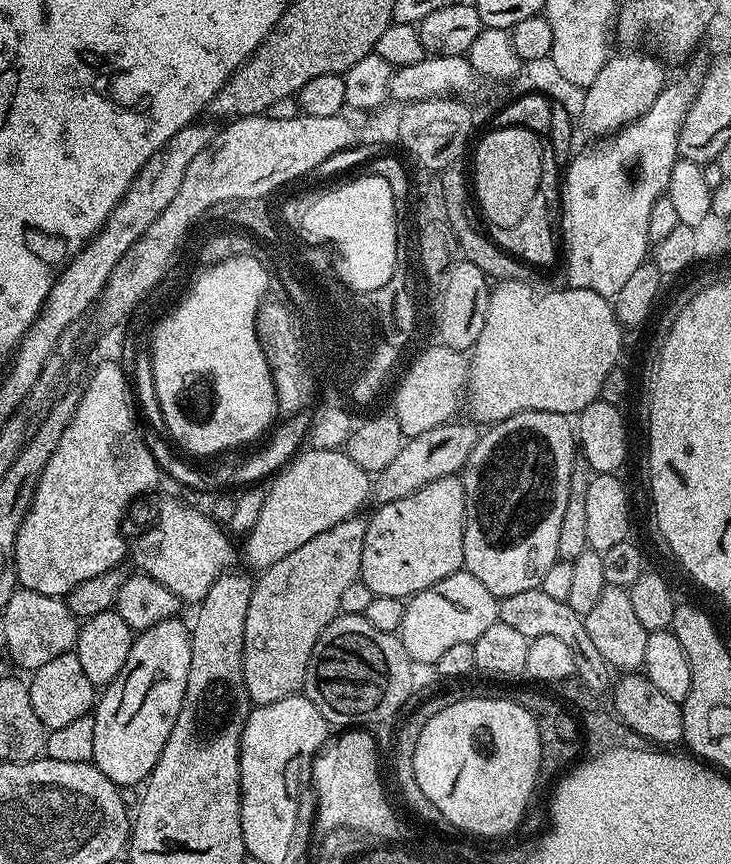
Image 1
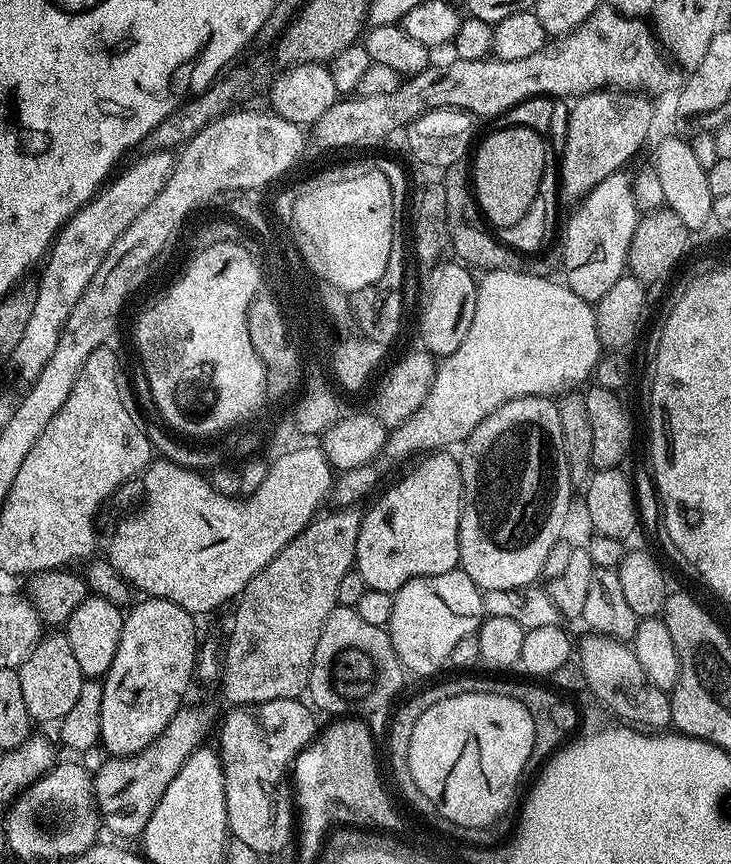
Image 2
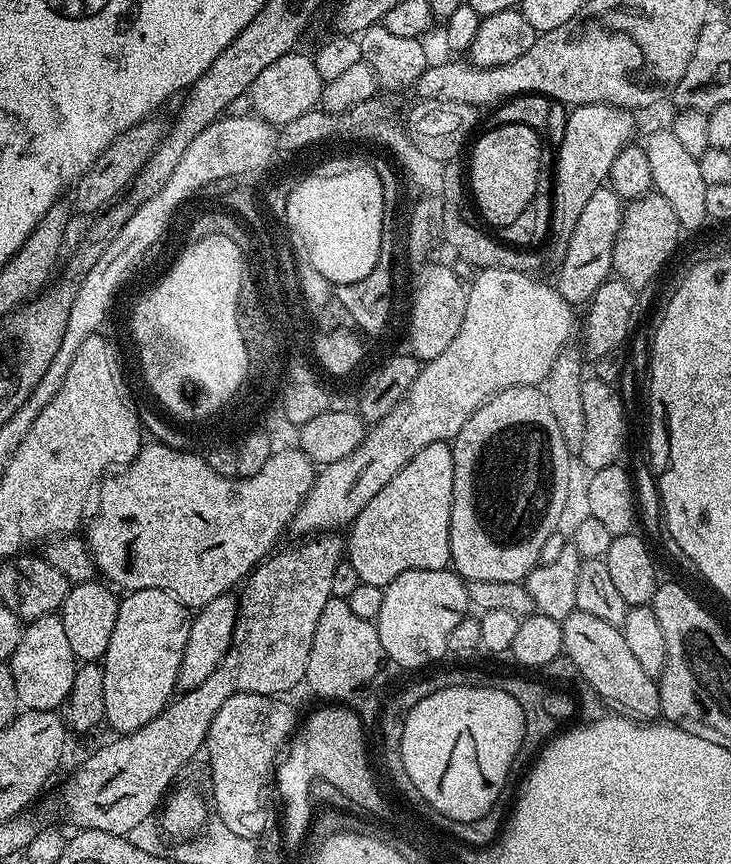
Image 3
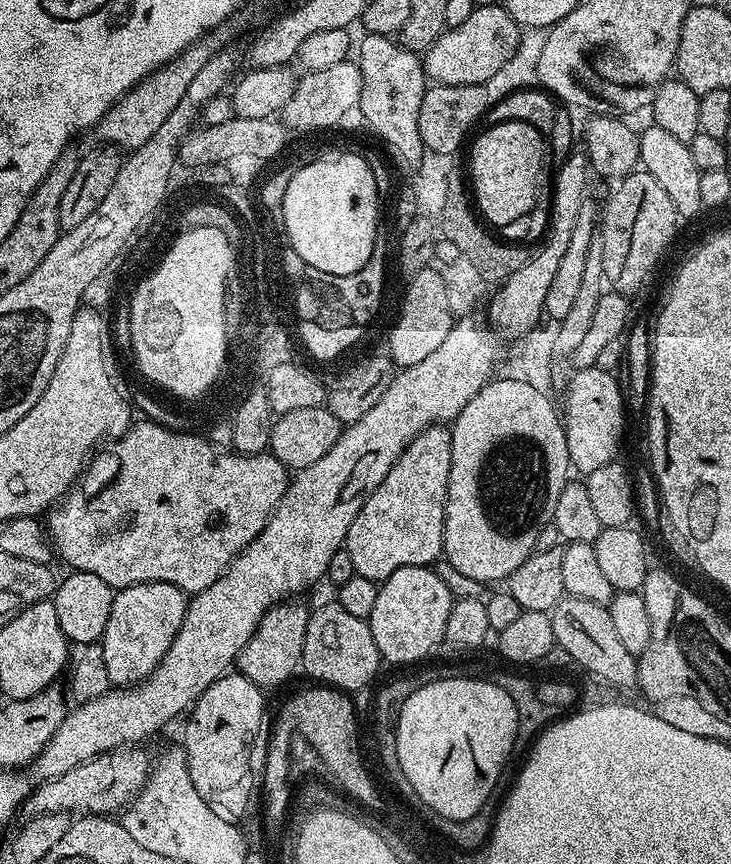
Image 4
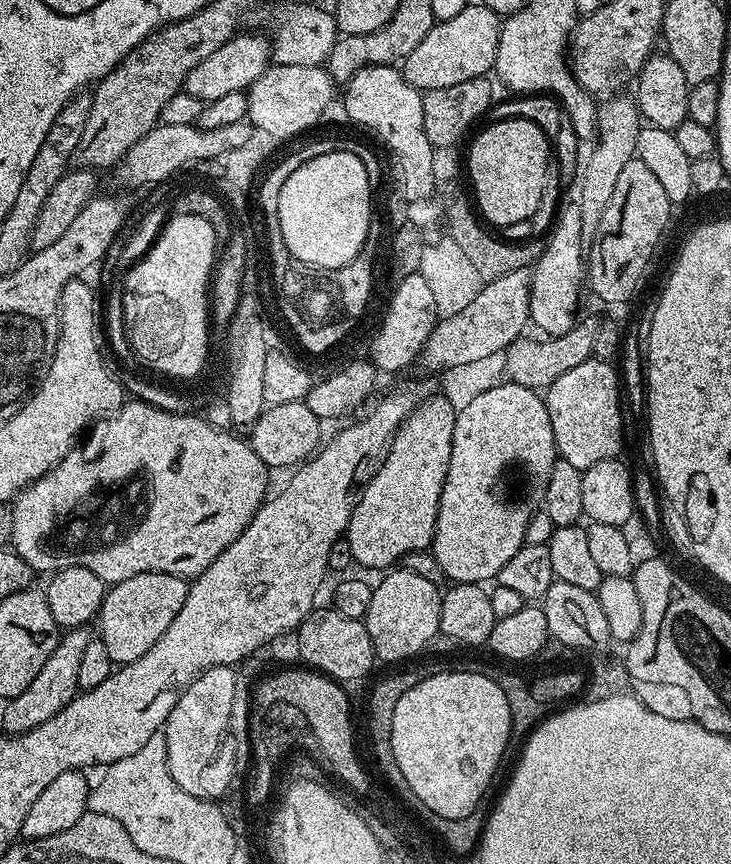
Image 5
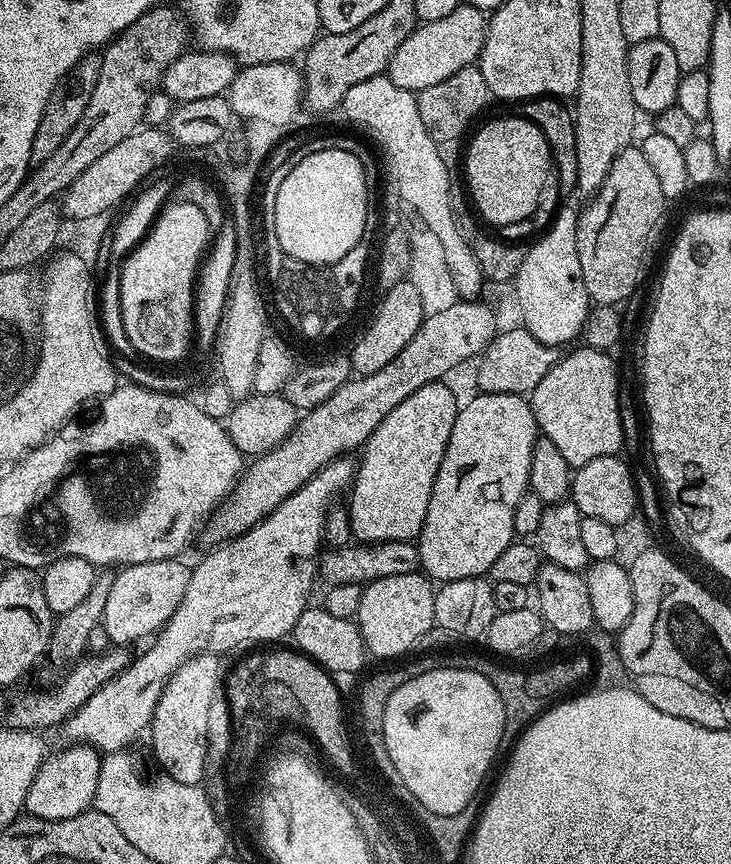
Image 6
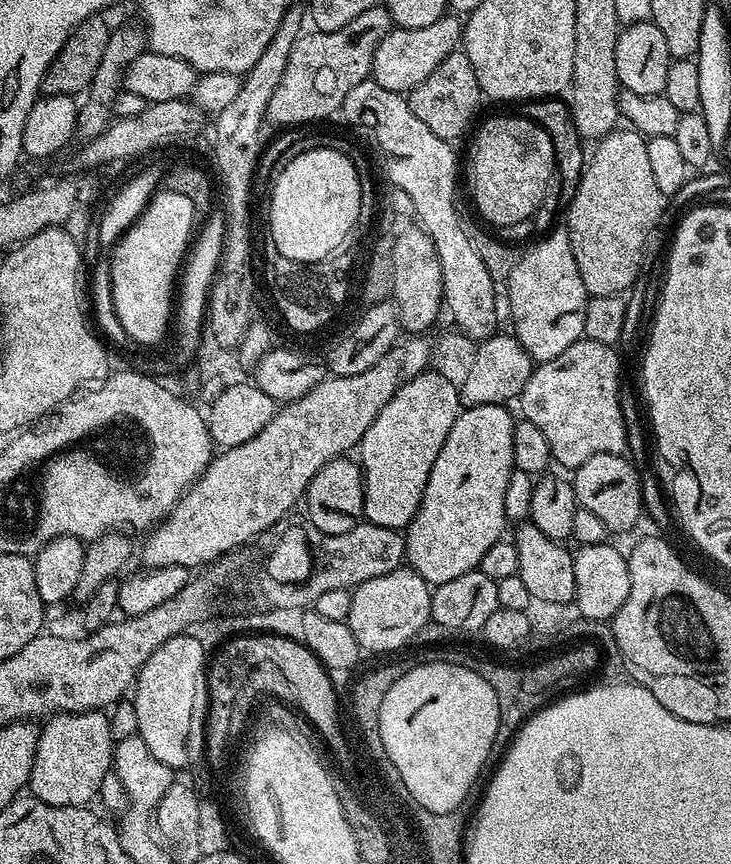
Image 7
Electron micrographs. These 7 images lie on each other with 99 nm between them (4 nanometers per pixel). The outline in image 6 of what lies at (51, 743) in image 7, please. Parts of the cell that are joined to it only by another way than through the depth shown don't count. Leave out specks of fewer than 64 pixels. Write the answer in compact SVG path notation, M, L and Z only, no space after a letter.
M91 744L64 746L61 752L53 751L38 770L26 794L24 812L43 820L65 820L89 811L93 807L98 787L101 753Z

